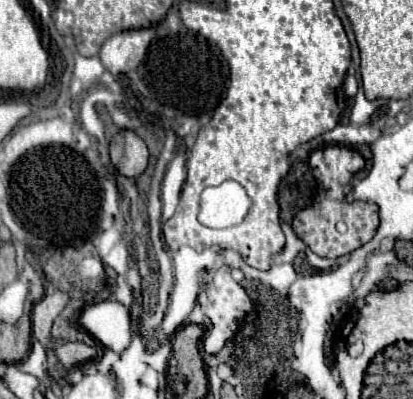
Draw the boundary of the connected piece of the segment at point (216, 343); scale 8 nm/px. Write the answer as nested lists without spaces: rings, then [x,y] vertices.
[[[220,267],[210,283],[208,305],[204,315],[210,319],[212,328],[203,340],[205,352],[215,355],[236,333],[236,321],[244,319],[252,311],[252,303],[246,291],[232,279],[230,267]]]

